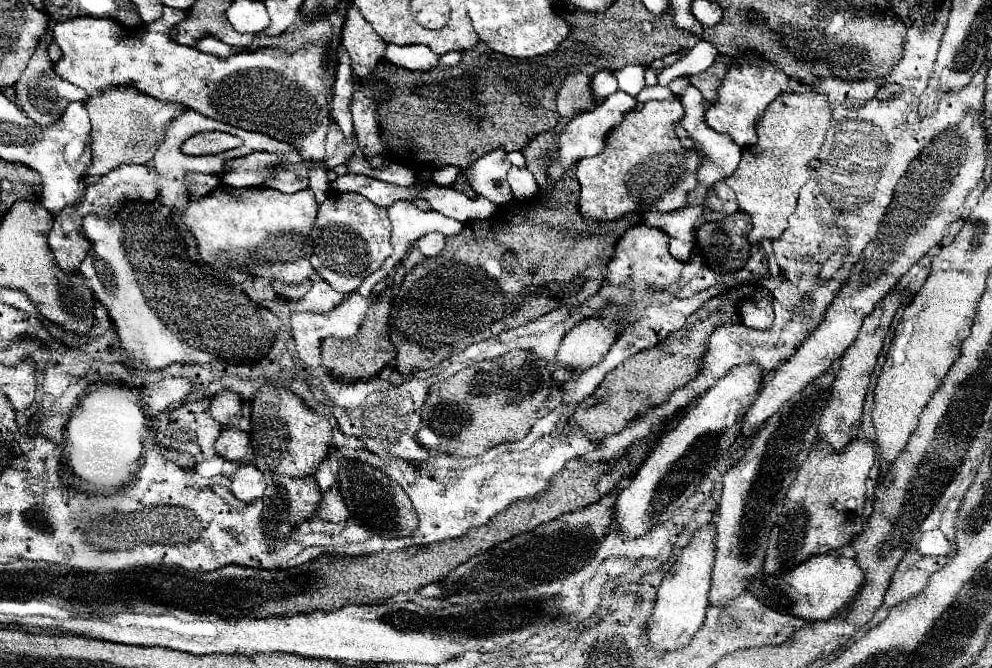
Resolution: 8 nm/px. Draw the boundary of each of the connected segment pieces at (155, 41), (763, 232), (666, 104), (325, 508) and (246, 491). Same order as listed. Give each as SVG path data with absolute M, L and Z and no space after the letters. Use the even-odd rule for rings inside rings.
M165 7L157 21L137 29L97 17L75 17L55 23L55 41L63 51L55 71L85 89L87 95L97 95L109 85L135 85L155 99L177 101L215 121L287 141L295 145L303 159L325 159L325 137L331 123L329 93L335 81L327 43L307 43L295 53L269 47L219 59L175 43L169 32L179 19L185 19L185 11Z
M783 93L765 111L757 129L759 143L743 149L743 157L741 163L737 165L737 171L725 179L725 183L737 195L739 209L751 217L753 227L749 233L749 243L761 243L763 239L777 239L787 229L787 219L797 203L797 193L801 185L809 179L809 171L811 171L809 165L819 155L831 119L833 119L833 109L825 93Z
M679 99L647 101L641 111L629 111L621 125L609 137L603 153L581 159L577 163L577 179L581 183L579 209L589 219L613 221L627 213L645 213L651 209L671 211L685 205L685 195L697 187L697 167L701 155L685 149L675 135L673 123L683 117ZM671 143L671 153L667 151Z
M331 487L329 491L323 493L319 509L317 509L315 515L321 517L321 519L325 519L325 521L335 521L335 523L345 521L349 517L347 507L345 507L343 497L341 497L341 493L339 493L337 487Z
M239 463L237 471L233 473L231 491L241 501L253 501L261 491L265 491L265 477L253 463Z

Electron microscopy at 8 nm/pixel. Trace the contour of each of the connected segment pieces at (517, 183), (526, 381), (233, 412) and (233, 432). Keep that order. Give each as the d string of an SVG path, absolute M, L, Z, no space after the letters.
M511 167L509 171L509 185L517 199L531 199L537 193L537 183L527 169Z
M515 349L433 383L421 411L419 443L435 453L481 455L499 443L523 439L541 415L547 415L553 405L561 403L561 395L563 387L553 381L549 365L539 363L533 351Z
M223 389L213 395L209 411L215 421L219 421L223 427L229 427L229 425L239 423L241 407L243 407L243 401L241 401L239 393L235 393L231 389Z
M221 429L221 435L215 443L215 449L221 457L231 461L243 461L249 447L249 435L241 429Z

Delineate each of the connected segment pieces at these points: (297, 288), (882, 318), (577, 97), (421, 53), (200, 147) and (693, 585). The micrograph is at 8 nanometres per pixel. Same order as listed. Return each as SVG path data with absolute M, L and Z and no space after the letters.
M279 281L279 283L273 283L273 289L277 295L283 295L289 301L295 301L295 299L301 299L311 289L311 285L313 281L303 281L303 285L283 285L283 281Z
M893 289L891 293L887 293L887 297L883 297L883 301L879 301L879 305L875 307L875 313L871 313L871 317L867 317L867 321L863 321L857 339L845 349L845 353L841 357L841 367L839 367L839 373L837 373L835 383L833 383L829 405L825 407L823 415L821 415L821 421L819 421L819 437L825 439L827 443L831 443L831 447L835 451L843 449L851 441L851 437L859 435L859 425L861 425L861 415L863 415L863 401L865 401L865 393L867 393L871 373L875 369L879 351L883 347L885 335L887 335L889 325L893 321L893 315L897 313L897 309L905 301L907 301L907 291L905 289Z
M571 73L563 79L563 85L557 93L557 111L561 117L571 117L577 111L583 111L593 103L589 95L589 75Z
M389 43L385 49L385 59L391 63L397 63L399 67L407 67L411 71L427 71L439 65L439 55L431 53L427 45L397 47Z
M199 133L193 135L191 139L187 139L181 147L181 151L185 155L215 155L215 153L223 153L229 149L237 149L241 145L239 137L229 135L229 133Z
M709 521L699 531L693 533L689 545L681 549L677 561L669 567L669 571L663 577L663 583L659 585L655 611L647 627L647 635L655 651L673 651L689 643L693 633L705 621L713 565L715 565L715 521Z

